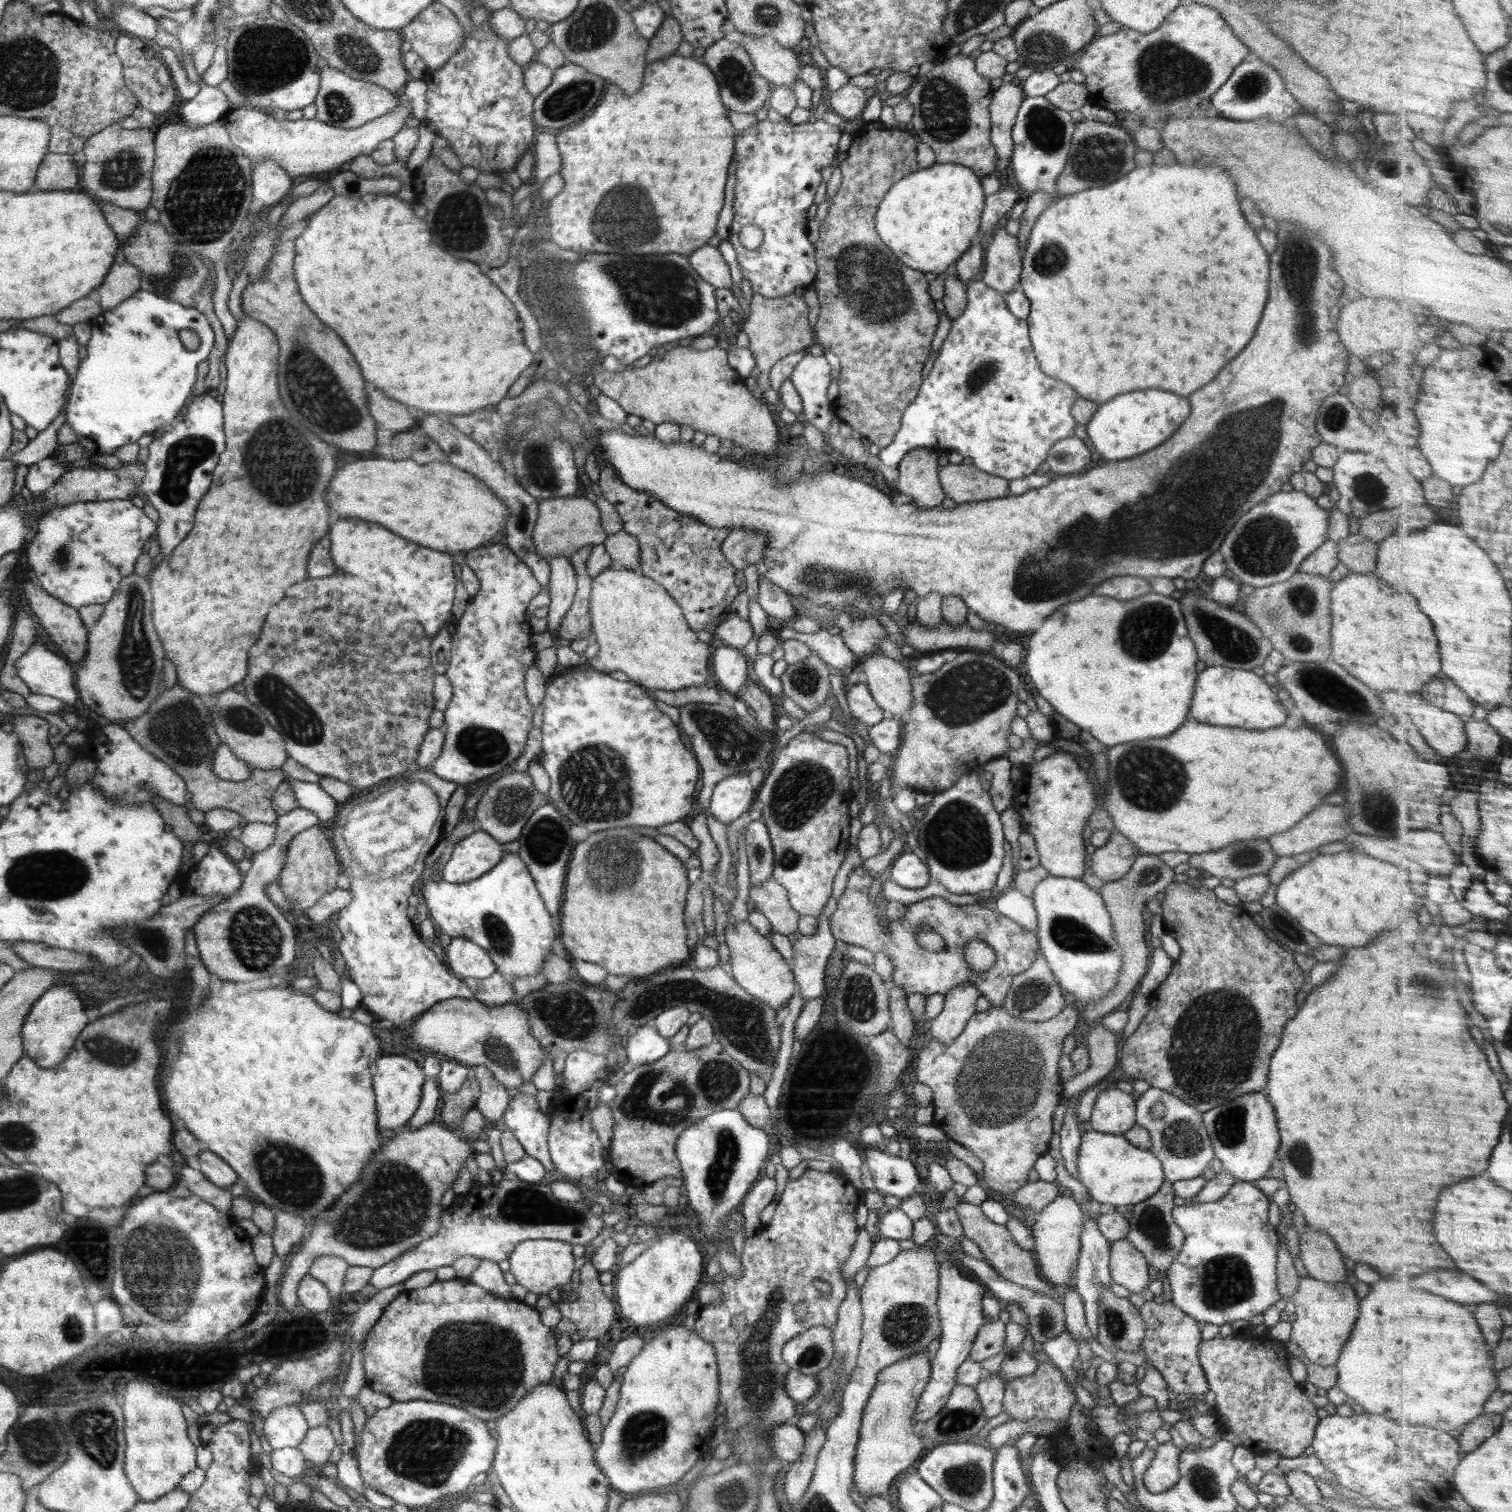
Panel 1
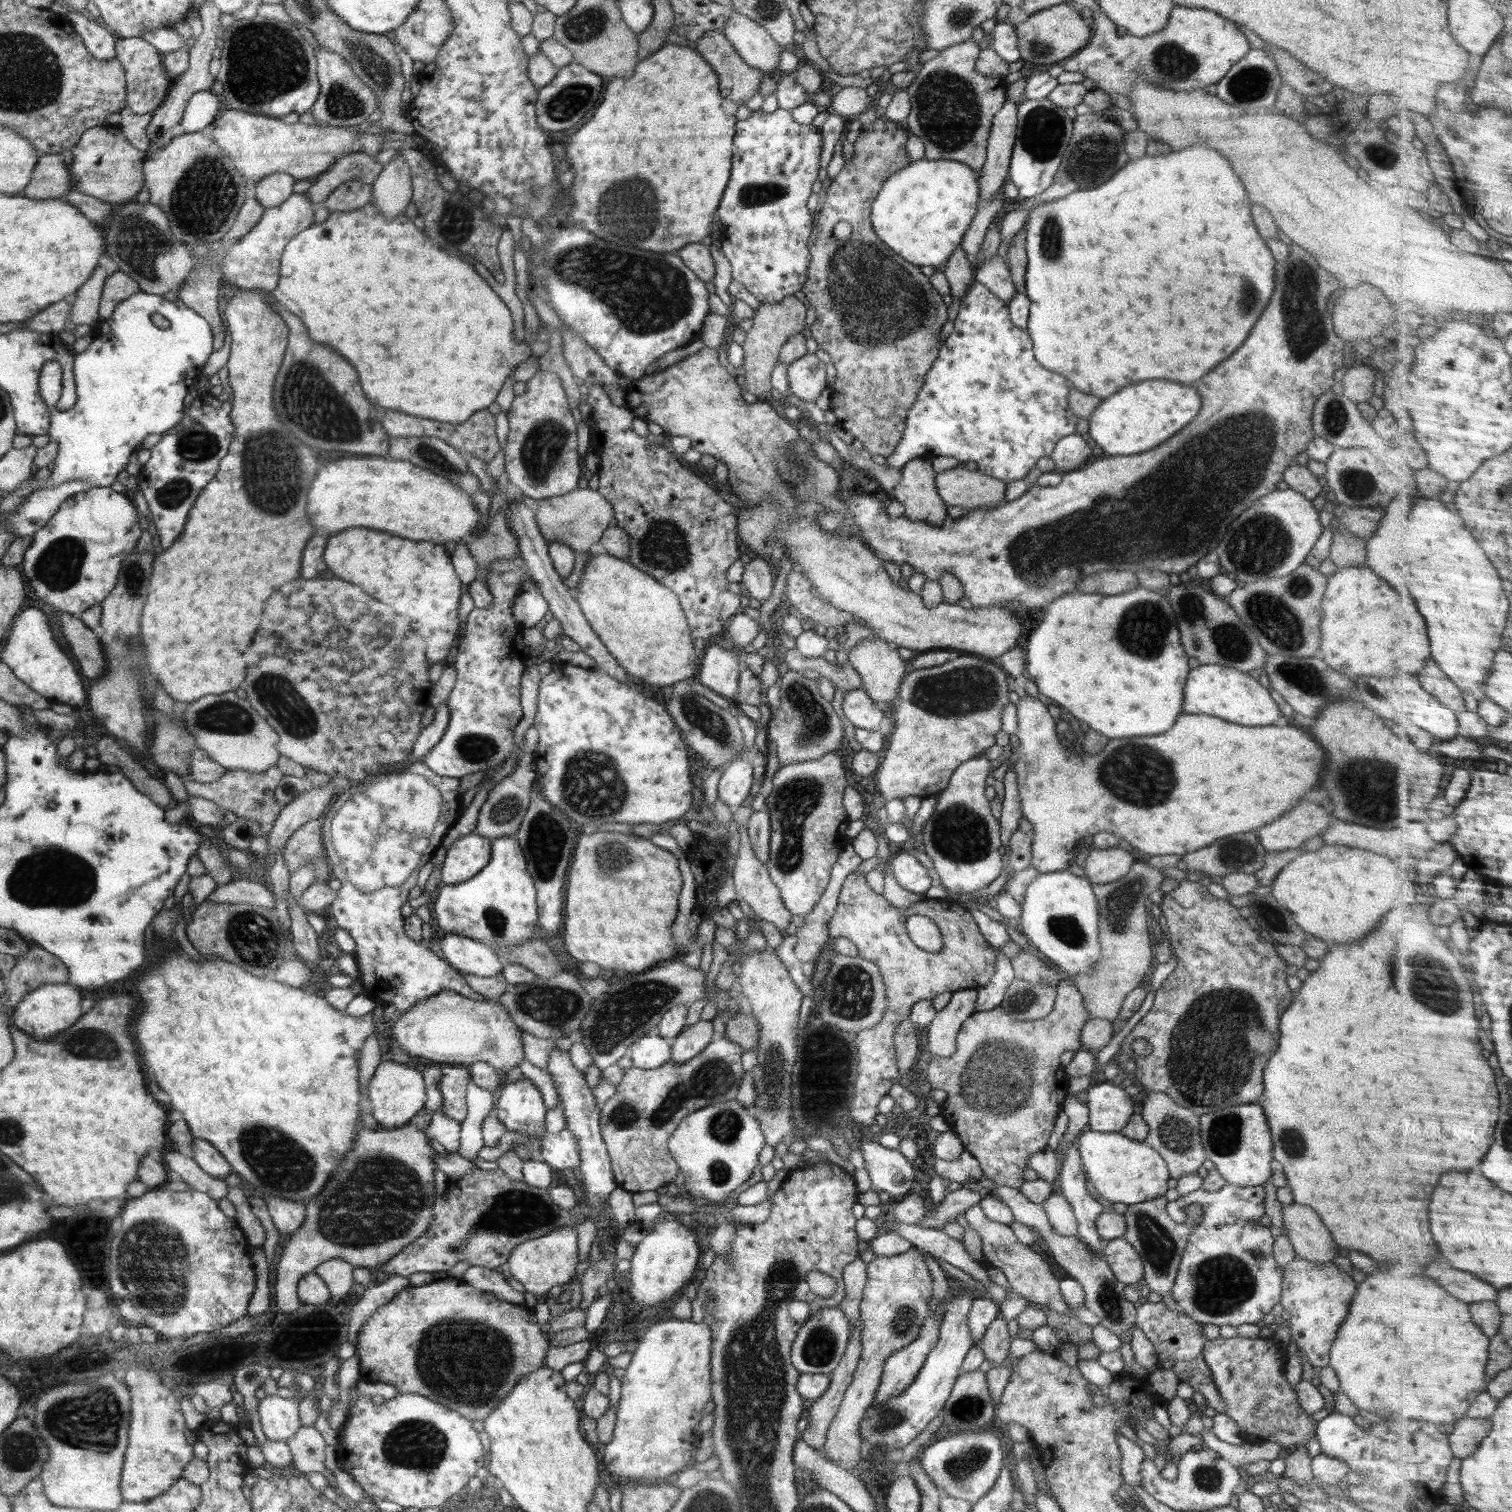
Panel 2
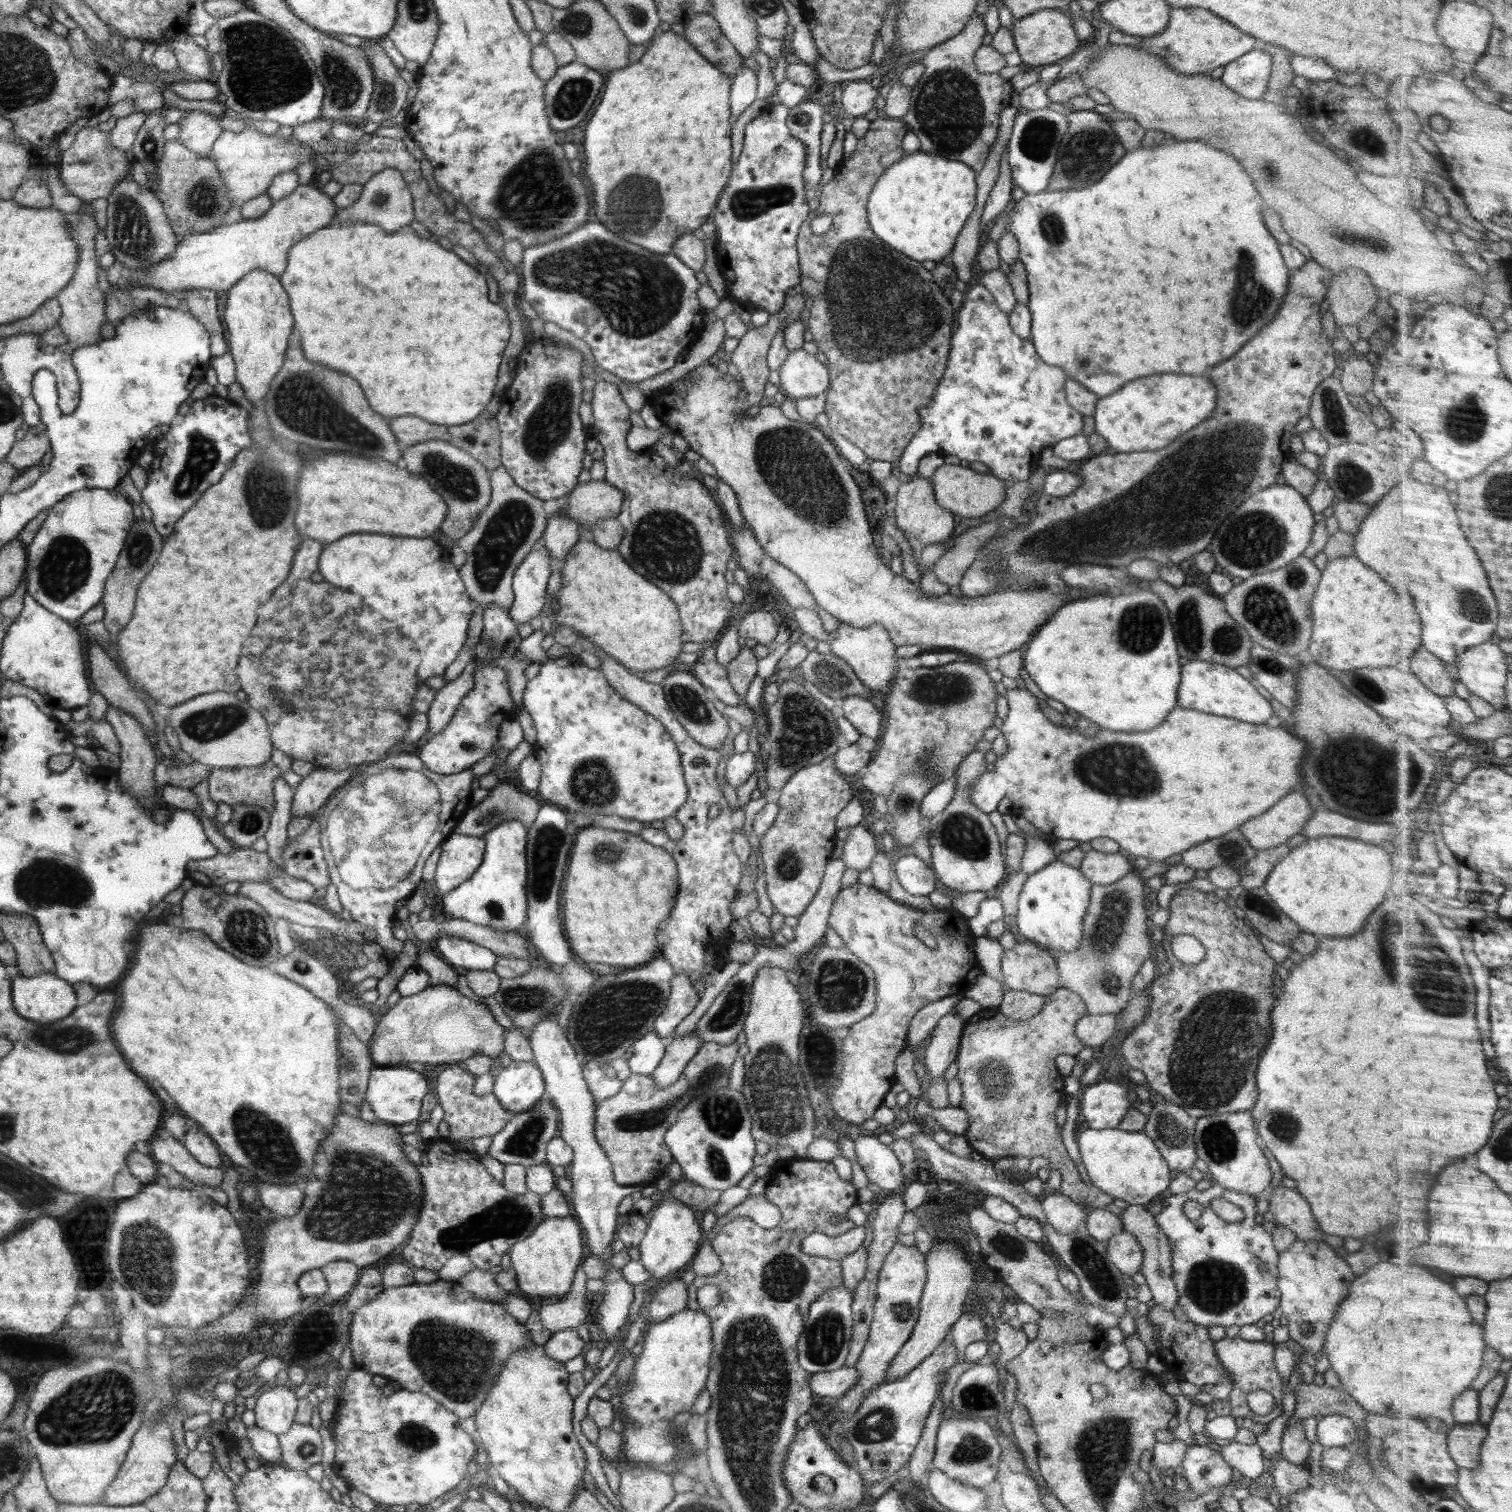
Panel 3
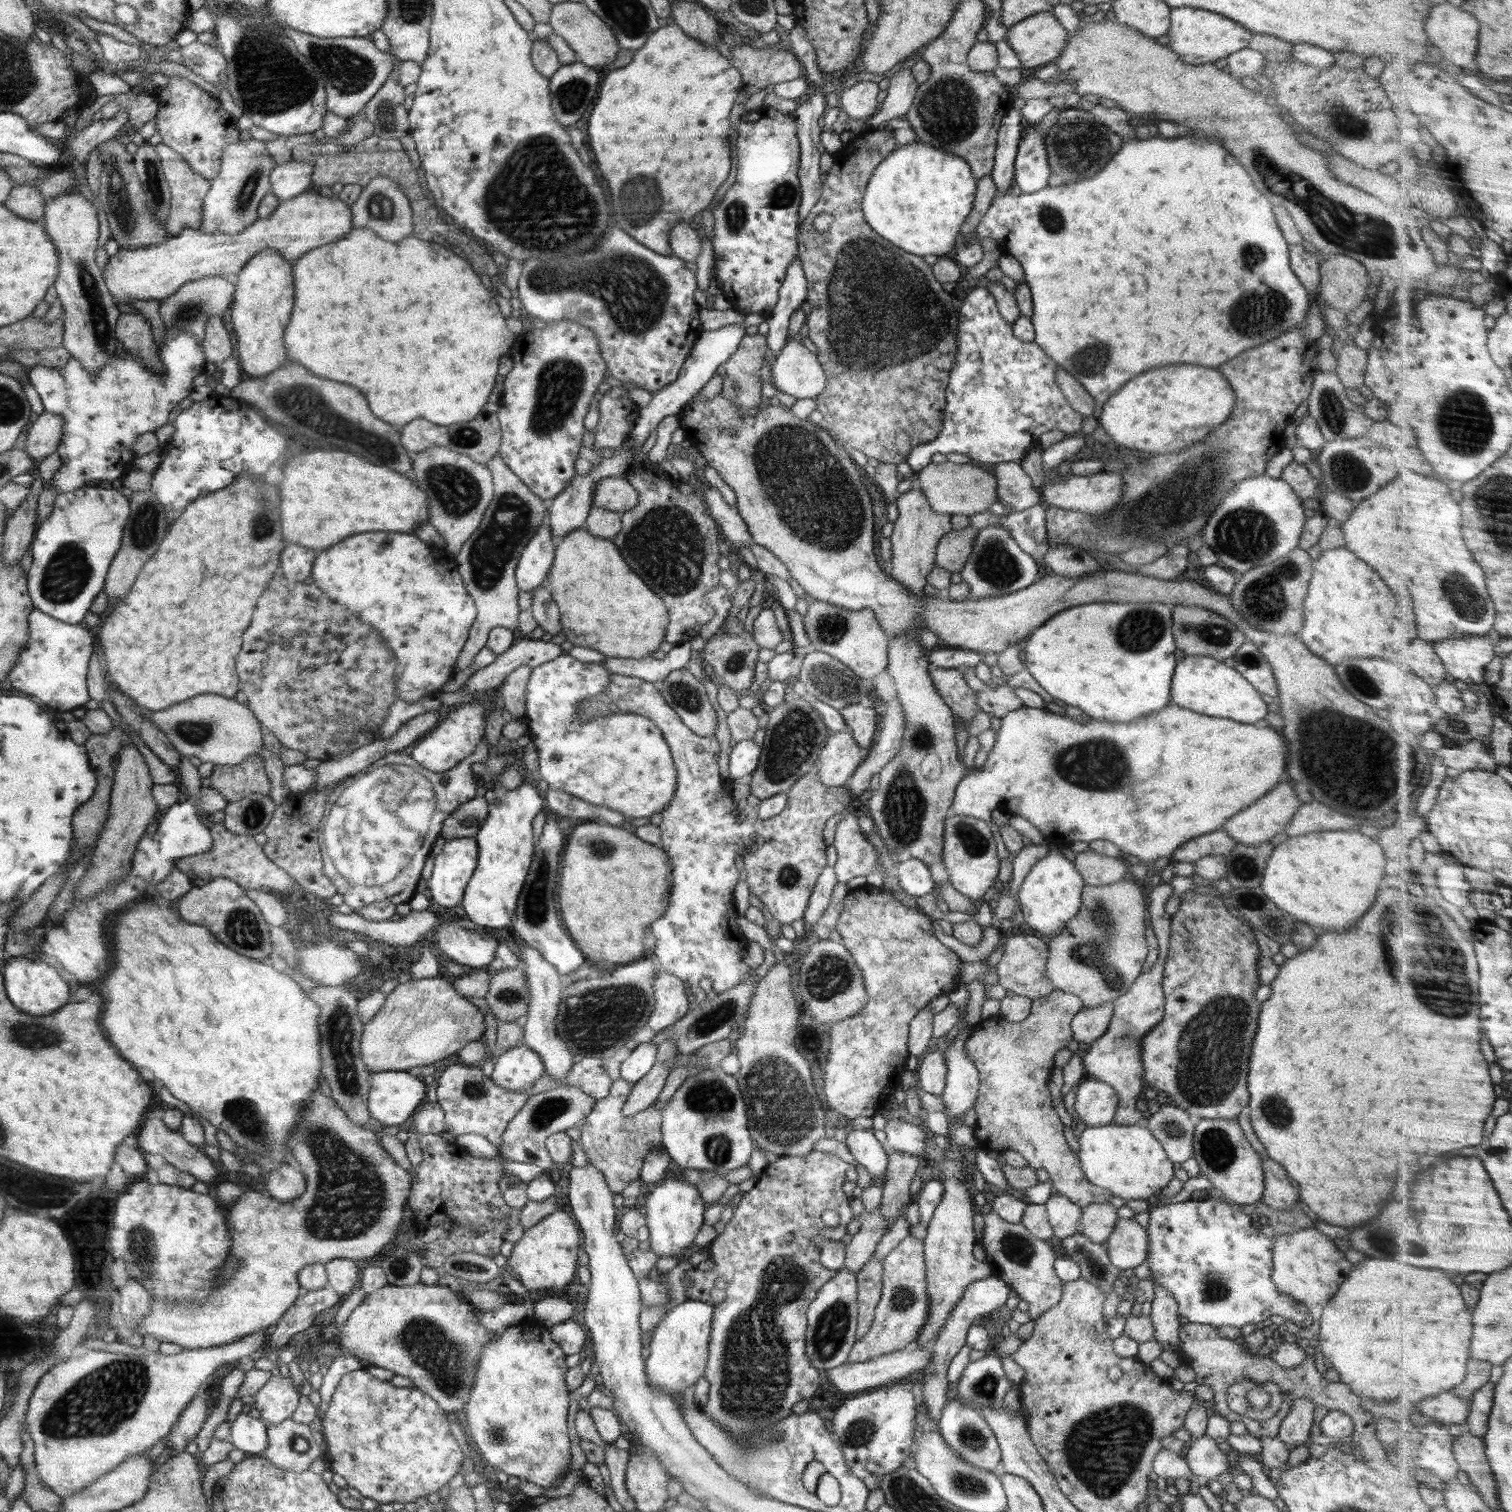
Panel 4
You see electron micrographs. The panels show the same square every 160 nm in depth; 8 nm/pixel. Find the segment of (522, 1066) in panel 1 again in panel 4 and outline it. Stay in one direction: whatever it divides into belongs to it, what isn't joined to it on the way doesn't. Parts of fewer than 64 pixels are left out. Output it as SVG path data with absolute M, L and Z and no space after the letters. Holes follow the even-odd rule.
M441 974L398 984L385 997L382 1008L363 1026L361 1058L372 1073L408 1071L458 1055L461 1048L479 1040L486 1030L484 1015L454 988L452 979Z

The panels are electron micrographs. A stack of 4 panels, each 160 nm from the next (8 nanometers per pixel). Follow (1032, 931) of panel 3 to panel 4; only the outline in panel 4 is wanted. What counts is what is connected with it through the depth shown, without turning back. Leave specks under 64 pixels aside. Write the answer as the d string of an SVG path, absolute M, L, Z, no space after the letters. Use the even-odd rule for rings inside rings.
M1061 844L1050 845L1048 855L1038 860L1022 882L1017 900L1020 902L1024 922L1047 940L1058 935L1081 907L1081 894L1085 887L1075 864L1060 852Z

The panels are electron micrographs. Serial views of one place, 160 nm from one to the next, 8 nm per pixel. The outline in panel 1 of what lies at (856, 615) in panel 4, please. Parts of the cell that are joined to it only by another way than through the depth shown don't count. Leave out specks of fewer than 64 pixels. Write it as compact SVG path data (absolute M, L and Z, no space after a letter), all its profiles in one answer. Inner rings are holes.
M880 651L862 658L859 662L862 672L866 675L866 686L870 689L871 695L881 710L890 712L896 720L905 721L908 719L913 696L911 678L904 665Z

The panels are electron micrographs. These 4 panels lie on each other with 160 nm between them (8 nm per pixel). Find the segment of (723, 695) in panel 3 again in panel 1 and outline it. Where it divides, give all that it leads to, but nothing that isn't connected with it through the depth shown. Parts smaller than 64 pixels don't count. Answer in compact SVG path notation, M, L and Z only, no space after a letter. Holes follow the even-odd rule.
M728 645L712 649L711 668L712 684L736 696L751 679L750 664L742 651Z

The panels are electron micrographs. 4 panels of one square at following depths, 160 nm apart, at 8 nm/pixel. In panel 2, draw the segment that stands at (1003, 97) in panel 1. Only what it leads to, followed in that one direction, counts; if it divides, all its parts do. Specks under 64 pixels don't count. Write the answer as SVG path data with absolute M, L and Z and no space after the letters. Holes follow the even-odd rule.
M1009 99L994 115L987 138L987 157L977 173L979 193L990 198L1003 189L1008 179L1009 164L1017 131L1017 105Z

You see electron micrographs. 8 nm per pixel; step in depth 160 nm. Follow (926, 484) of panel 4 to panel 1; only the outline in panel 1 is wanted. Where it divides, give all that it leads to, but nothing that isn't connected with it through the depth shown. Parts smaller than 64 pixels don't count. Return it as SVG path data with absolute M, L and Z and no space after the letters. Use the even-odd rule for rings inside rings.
M949 464L940 468L938 478L945 496L956 504L1009 497L1009 482L973 465Z

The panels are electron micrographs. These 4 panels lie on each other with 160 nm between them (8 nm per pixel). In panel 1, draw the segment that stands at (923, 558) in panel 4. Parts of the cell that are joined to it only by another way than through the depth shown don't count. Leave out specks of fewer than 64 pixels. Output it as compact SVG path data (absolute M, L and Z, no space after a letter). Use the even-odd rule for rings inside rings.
M912 448L900 462L897 470L899 479L896 490L912 497L912 504L922 510L939 508L945 499L942 488L938 459L941 454L928 448Z

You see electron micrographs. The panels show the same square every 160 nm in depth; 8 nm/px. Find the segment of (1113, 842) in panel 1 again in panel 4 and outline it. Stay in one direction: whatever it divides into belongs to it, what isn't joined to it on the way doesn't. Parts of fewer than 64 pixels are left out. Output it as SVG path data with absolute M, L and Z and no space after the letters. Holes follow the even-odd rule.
M1092 849L1078 853L1073 863L1085 884L1090 886L1112 884L1129 876L1129 865L1126 861L1094 852Z

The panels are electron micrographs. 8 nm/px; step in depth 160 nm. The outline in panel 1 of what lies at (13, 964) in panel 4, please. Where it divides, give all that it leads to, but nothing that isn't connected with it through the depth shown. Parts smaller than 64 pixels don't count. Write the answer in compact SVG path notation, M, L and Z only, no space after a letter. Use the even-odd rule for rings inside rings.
M54 986L36 1000L26 1015L21 1032L24 1053L42 1068L54 1068L68 1057L80 1031L88 1023L82 1001L74 990L70 986Z

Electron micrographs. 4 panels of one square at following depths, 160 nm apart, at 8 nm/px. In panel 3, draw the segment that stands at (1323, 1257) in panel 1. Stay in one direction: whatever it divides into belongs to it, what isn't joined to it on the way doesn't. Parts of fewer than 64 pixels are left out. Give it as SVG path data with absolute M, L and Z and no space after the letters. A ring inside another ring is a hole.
M1279 1185L1273 1191L1268 1210L1276 1219L1276 1224L1287 1226L1293 1230L1298 1241L1322 1241L1324 1232L1314 1222L1314 1216L1310 1212L1308 1202L1300 1196L1296 1188Z

